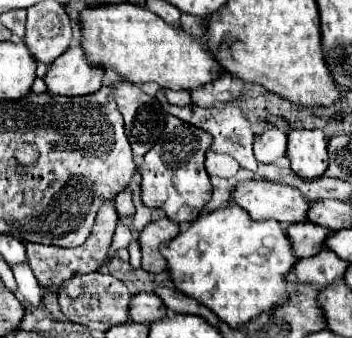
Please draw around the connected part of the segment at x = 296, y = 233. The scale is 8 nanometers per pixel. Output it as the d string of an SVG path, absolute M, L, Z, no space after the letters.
M310 221L288 225L286 235L292 245L292 253L302 259L302 257L312 257L324 247L324 239L328 237L330 229L324 229L320 225L314 225Z

